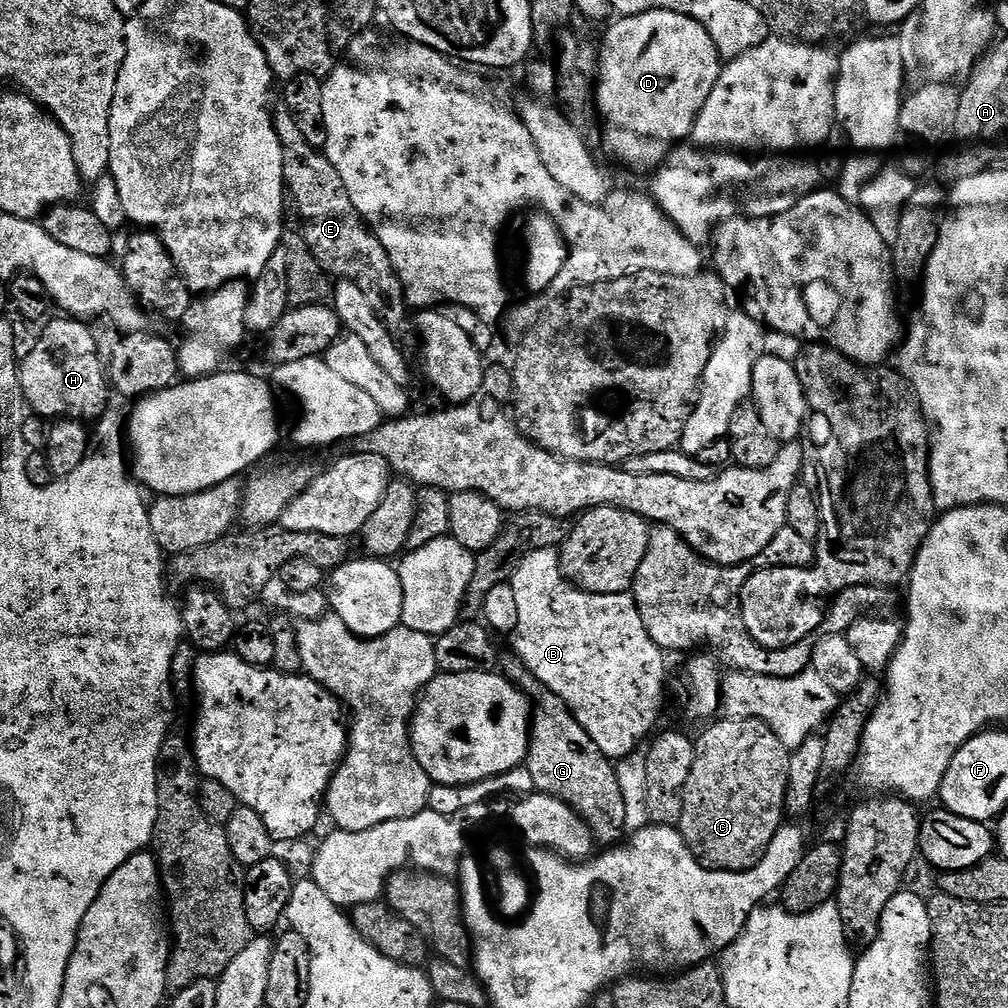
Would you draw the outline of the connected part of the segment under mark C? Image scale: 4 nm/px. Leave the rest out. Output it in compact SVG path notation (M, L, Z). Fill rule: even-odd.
M733 716L723 719L717 719L715 722L709 723L705 727L709 728L700 737L695 737L694 747L696 757L694 758L694 766L690 766L690 778L686 778L678 831L682 834L686 846L692 851L696 861L703 868L711 868L713 872L749 872L764 857L766 850L770 846L770 842L776 836L776 831L785 823L784 791L786 790L786 766L788 765L790 752L789 749L783 748L780 741L768 729L768 725L762 723L761 720L754 720L750 716Z

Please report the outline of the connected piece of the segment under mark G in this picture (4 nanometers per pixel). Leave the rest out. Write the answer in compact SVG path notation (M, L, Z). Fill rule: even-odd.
M515 654L501 655L498 668L505 679L530 701L528 758L526 767L536 792L561 800L583 818L592 839L600 846L616 846L625 839L624 802L616 778L616 764L594 746L594 740L578 726L574 714L545 684L538 683Z

